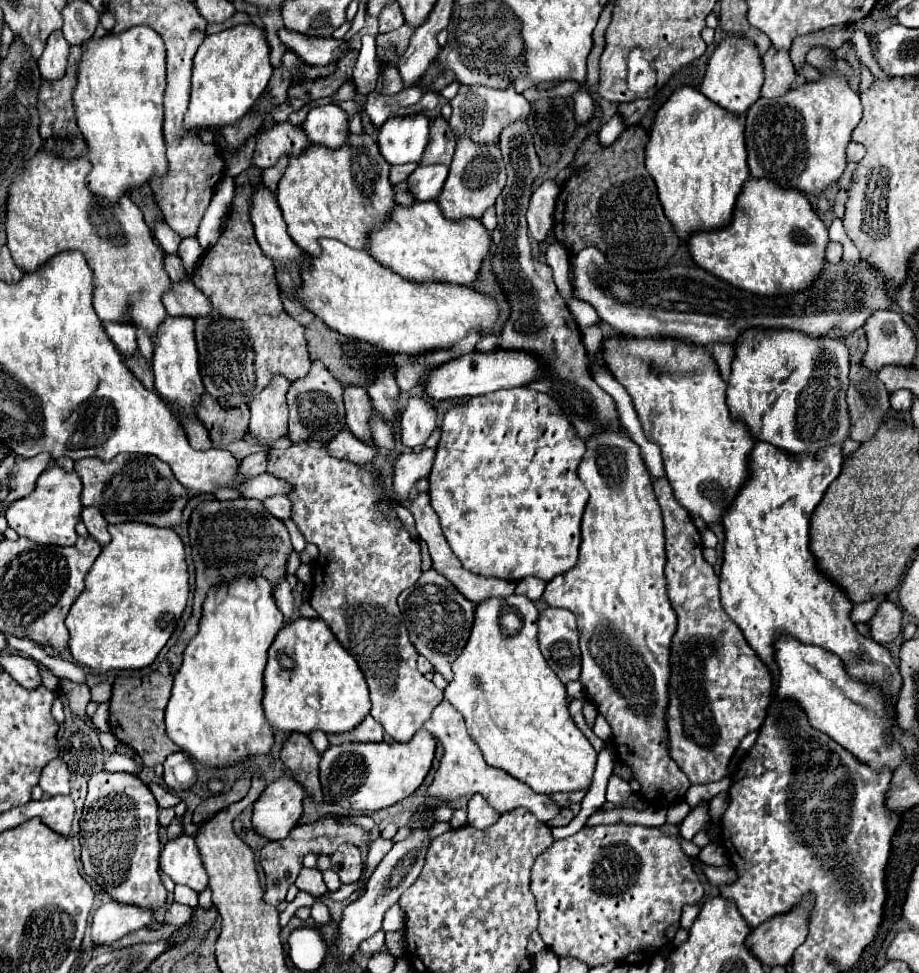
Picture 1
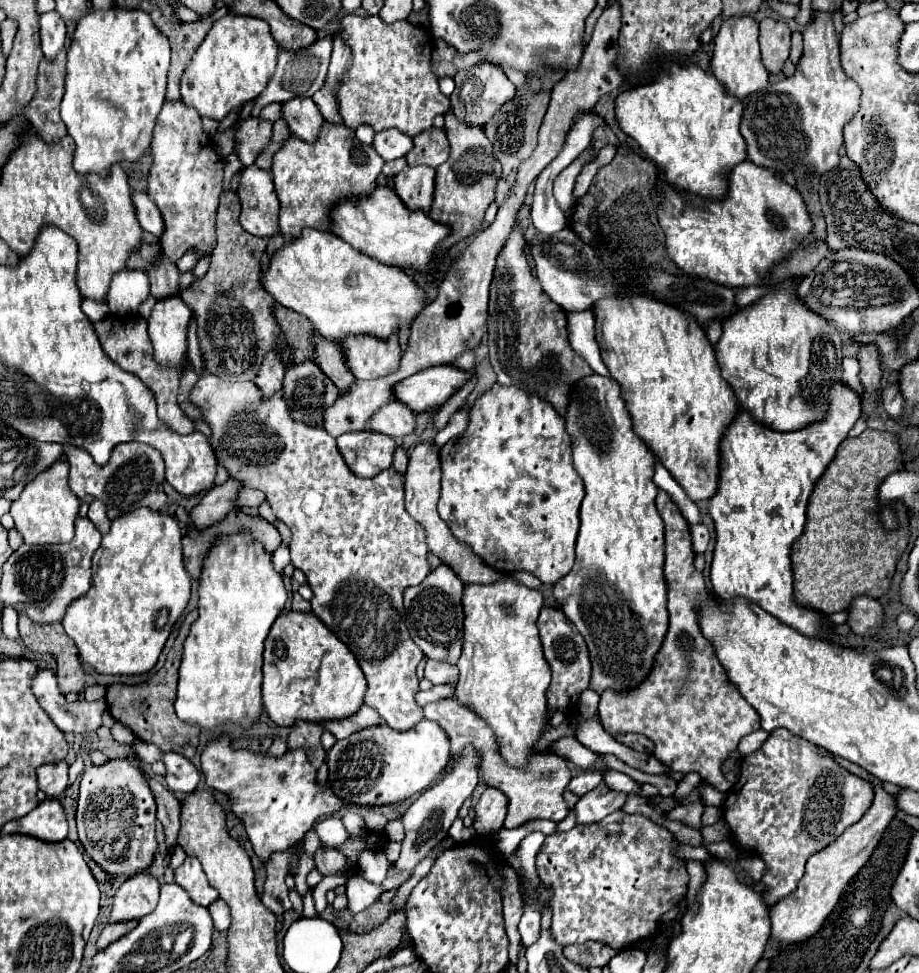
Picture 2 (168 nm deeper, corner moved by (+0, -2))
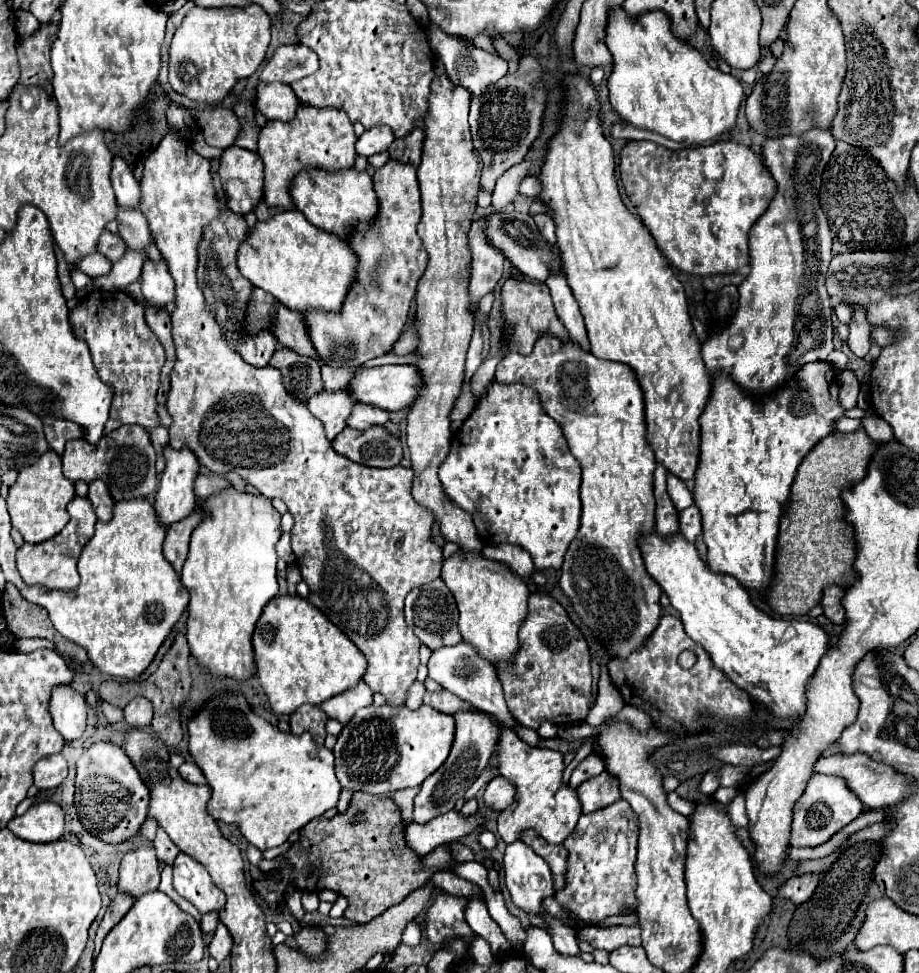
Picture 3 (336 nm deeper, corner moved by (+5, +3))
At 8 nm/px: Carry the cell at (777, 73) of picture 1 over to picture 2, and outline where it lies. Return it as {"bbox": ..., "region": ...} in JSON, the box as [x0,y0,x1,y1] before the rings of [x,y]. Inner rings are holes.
{"bbox":[760,19,790,75],"region":[[[762,19],[760,21],[760,49],[762,49],[762,63],[766,71],[770,75],[780,75],[790,55],[788,25],[774,19]]]}

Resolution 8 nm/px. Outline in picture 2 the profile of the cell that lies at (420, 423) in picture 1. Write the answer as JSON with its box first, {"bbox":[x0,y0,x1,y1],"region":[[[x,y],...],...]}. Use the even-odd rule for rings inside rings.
{"bbox":[370,401,416,437],"region":[[[394,401],[374,413],[370,419],[370,429],[388,437],[406,437],[416,431],[416,415],[408,405]]]}

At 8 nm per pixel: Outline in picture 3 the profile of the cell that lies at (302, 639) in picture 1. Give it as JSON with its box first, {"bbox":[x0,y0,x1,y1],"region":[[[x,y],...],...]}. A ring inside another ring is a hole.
{"bbox":[251,594,365,714],"region":[[[297,594],[275,596],[257,620],[251,640],[259,682],[277,714],[293,714],[301,704],[319,706],[357,686],[365,674],[365,654],[321,610]]]}

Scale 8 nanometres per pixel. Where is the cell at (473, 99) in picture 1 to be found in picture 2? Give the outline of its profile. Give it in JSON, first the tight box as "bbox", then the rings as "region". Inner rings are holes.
{"bbox":[450,63,516,127],"region":[[[480,63],[466,71],[458,71],[454,81],[456,89],[450,95],[450,111],[456,115],[458,121],[474,127],[484,127],[500,111],[500,107],[512,101],[516,95],[516,87],[508,81],[504,71],[492,63]]]}

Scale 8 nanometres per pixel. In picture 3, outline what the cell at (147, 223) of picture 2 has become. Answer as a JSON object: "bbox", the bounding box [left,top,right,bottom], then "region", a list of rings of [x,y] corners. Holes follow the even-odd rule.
{"bbox":[111,158,139,206],"region":[[[113,158],[113,168],[111,168],[111,184],[117,196],[119,206],[139,206],[139,182],[135,180],[131,168],[123,158]]]}

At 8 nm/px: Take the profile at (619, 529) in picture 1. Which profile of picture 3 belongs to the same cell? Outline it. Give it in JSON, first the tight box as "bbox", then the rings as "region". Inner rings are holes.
{"bbox":[497,334,661,656],"region":[[[541,334],[531,354],[507,354],[497,366],[497,382],[521,382],[539,392],[547,414],[563,428],[567,444],[583,470],[581,484],[581,530],[571,542],[561,568],[561,588],[569,596],[579,620],[595,632],[607,652],[615,656],[629,656],[645,642],[661,618],[661,588],[649,576],[639,552],[639,538],[655,528],[655,500],[653,500],[653,470],[655,454],[647,442],[647,424],[643,408],[643,390],[631,366],[623,362],[603,360],[583,350],[577,344],[563,344],[557,336]]]}

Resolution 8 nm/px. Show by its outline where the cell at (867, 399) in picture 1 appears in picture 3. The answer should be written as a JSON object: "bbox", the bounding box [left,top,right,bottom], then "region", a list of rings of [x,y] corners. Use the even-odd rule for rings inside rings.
{"bbox":[831,296,871,356],"region":[[[831,296],[831,306],[839,306],[839,304],[847,304],[853,312],[853,318],[849,322],[849,338],[847,344],[849,348],[857,354],[857,356],[867,356],[869,352],[869,334],[871,334],[871,326],[865,320],[865,308],[861,304],[849,304],[845,300],[841,300],[839,296]]]}

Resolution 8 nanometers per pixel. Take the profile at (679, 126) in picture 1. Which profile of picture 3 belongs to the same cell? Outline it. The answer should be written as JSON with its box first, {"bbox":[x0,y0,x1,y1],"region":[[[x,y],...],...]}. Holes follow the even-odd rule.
{"bbox":[605,6,743,144],"region":[[[611,6],[605,34],[605,44],[613,56],[613,70],[607,78],[609,100],[625,122],[653,130],[675,142],[689,144],[711,140],[725,130],[735,128],[735,118],[743,100],[743,86],[739,78],[711,68],[699,50],[689,46],[685,40],[679,40],[671,32],[671,18],[663,10],[649,10],[633,18],[623,10],[623,6]]]}

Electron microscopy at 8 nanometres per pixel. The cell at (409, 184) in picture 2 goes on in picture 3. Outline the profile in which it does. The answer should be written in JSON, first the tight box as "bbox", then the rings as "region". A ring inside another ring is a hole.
{"bbox":[303,160,429,368],"region":[[[389,160],[385,166],[375,170],[373,186],[379,210],[371,222],[357,224],[347,238],[347,244],[355,252],[359,264],[343,306],[339,312],[307,310],[303,314],[309,340],[319,354],[321,364],[331,368],[353,368],[371,358],[383,356],[391,352],[407,324],[411,300],[417,294],[417,282],[429,260],[417,234],[421,196],[415,172],[415,166],[397,160]]]}

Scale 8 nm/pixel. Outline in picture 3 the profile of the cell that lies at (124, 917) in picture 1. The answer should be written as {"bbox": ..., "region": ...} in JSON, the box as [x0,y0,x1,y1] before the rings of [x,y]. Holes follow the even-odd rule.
{"bbox":[119,846,159,898],"region":[[[139,846],[129,850],[121,860],[119,890],[139,898],[159,886],[159,860],[153,846]]]}

